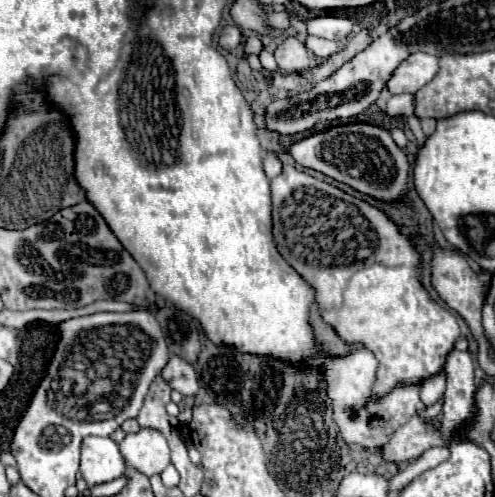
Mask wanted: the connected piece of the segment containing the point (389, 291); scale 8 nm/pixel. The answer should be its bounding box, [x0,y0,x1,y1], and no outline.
[271,166,459,396]

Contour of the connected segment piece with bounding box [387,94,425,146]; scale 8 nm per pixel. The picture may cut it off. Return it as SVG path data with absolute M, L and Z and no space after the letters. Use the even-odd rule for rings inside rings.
M413 94L391 96L391 100L387 102L387 114L389 116L405 116L409 120L409 126L411 126L413 134L417 136L417 144L421 146L425 142L425 134L421 130L419 118L415 116L415 96Z

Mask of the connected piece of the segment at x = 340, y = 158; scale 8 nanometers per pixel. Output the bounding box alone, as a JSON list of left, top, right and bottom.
[289,124,409,200]

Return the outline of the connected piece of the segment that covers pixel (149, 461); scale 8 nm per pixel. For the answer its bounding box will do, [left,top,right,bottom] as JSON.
[119,428,171,476]

